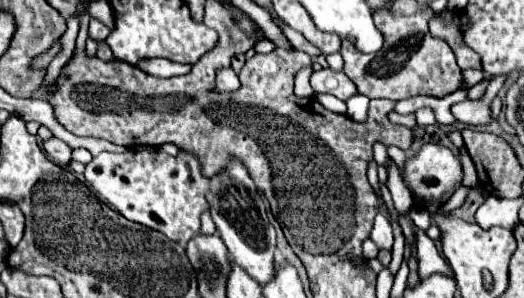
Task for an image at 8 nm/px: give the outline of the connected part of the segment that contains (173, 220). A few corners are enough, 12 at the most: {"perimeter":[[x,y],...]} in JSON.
{"perimeter":[[101,153],[87,185],[187,243],[207,211],[195,155]]}

